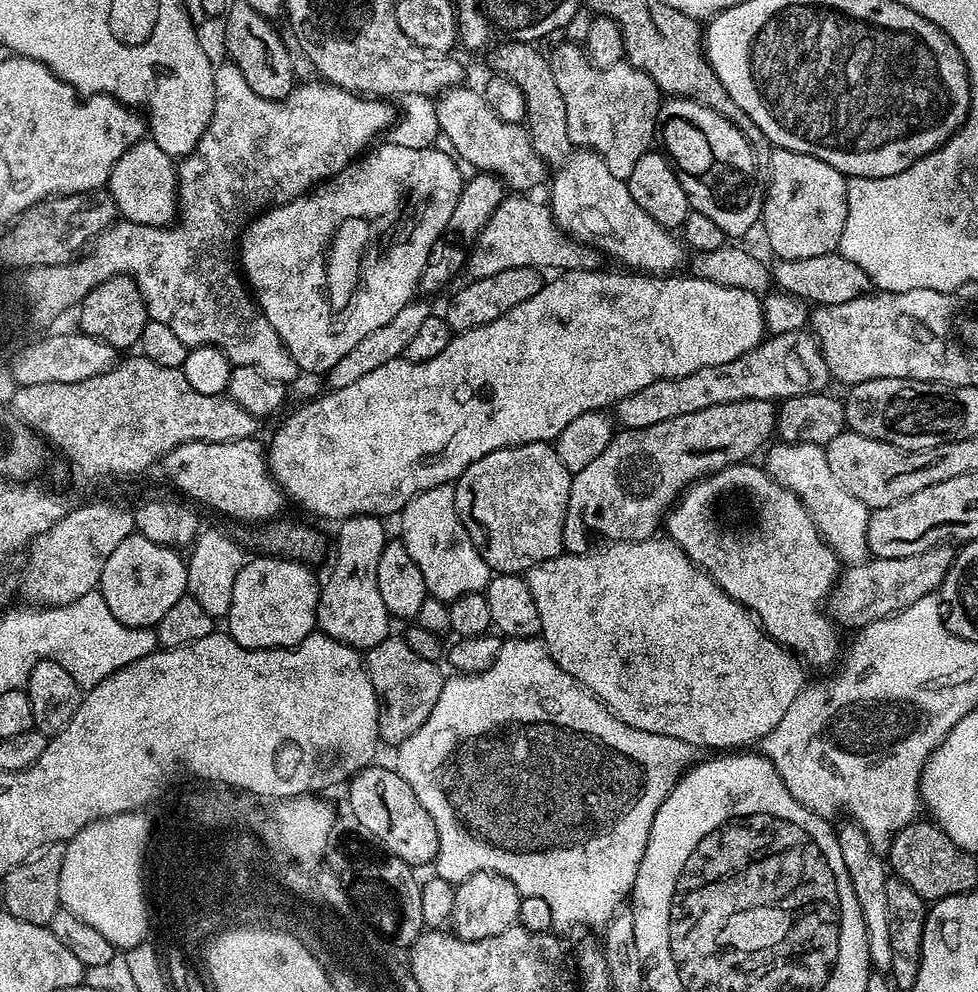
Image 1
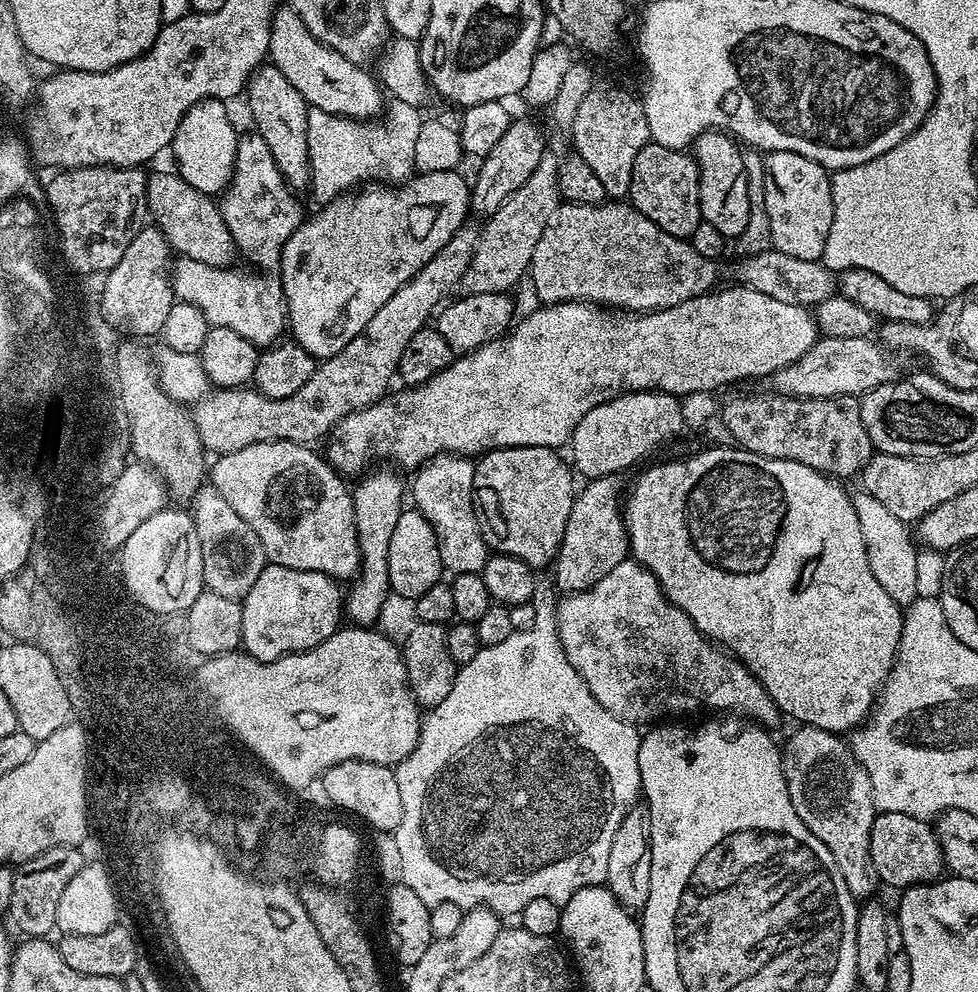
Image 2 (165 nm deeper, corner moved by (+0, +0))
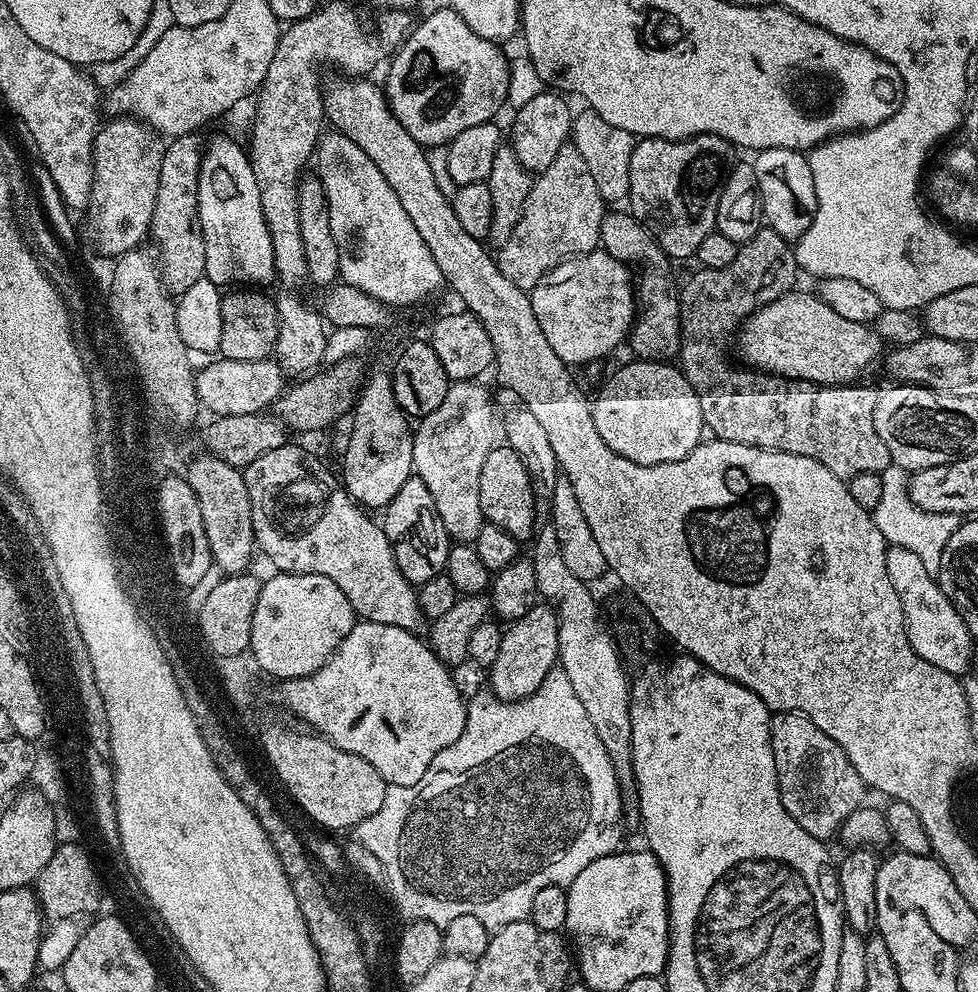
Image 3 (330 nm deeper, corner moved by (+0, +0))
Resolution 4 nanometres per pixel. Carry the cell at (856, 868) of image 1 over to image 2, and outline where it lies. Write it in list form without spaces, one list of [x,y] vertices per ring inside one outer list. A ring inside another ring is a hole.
[[[800,726],[797,732],[785,743],[782,748],[784,762],[784,777],[790,790],[790,802],[794,802],[794,810],[802,822],[806,822],[806,830],[834,854],[834,862],[838,862],[838,870],[842,870],[842,878],[846,878],[846,886],[850,894],[857,898],[863,898],[878,888],[874,862],[870,858],[870,830],[872,823],[877,818],[876,804],[872,801],[872,783],[868,777],[868,771],[856,760],[851,747],[844,744],[839,735],[827,732],[821,728]]]

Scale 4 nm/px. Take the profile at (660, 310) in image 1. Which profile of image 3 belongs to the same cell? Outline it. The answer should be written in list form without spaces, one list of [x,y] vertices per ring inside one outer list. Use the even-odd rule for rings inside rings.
[[[793,290],[787,292],[784,296],[780,296],[774,302],[770,302],[766,306],[759,308],[753,316],[748,317],[742,325],[742,331],[738,336],[738,344],[740,340],[740,356],[739,359],[743,361],[747,367],[753,370],[762,372],[771,372],[773,376],[784,376],[788,380],[807,380],[809,384],[827,384],[829,386],[848,386],[856,380],[876,359],[880,356],[880,347],[882,341],[878,333],[874,332],[869,325],[859,324],[858,322],[850,322],[850,318],[842,318],[834,310],[830,310],[830,306],[826,306],[826,302],[822,302],[819,295],[808,292],[800,292],[801,290]]]

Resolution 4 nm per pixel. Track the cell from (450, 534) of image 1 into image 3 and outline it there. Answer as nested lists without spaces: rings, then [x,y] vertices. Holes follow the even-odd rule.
[[[476,380],[449,383],[438,410],[415,425],[412,445],[414,474],[430,490],[436,516],[453,541],[472,544],[486,523],[480,505],[482,462],[498,440],[498,420],[492,417],[492,400]]]

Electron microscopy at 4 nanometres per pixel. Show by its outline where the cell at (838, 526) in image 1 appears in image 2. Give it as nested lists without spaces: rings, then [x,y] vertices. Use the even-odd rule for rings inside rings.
[[[863,490],[857,492],[858,494],[852,496],[852,505],[858,514],[858,526],[862,526],[862,538],[866,542],[866,558],[870,560],[870,570],[874,570],[874,578],[878,578],[882,590],[889,592],[896,604],[911,605],[917,597],[918,548],[910,535],[909,525],[903,520],[894,518],[894,514],[890,514],[890,510],[886,510],[886,506],[882,506],[882,502],[875,500],[870,493]]]

